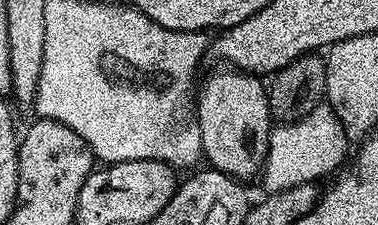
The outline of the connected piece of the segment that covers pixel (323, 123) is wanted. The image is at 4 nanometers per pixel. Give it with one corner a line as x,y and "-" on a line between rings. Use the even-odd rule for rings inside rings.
326,102
317,104
297,121
275,125
271,133
276,136
276,176
296,176
298,185
315,183
318,178
335,173
349,155
348,135

